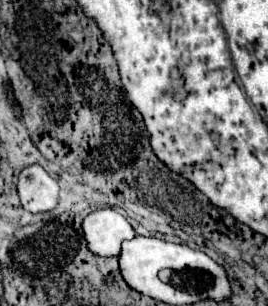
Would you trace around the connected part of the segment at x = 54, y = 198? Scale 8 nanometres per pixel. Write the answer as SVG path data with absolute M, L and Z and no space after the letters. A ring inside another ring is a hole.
M30 165L20 173L18 195L30 213L44 213L58 205L58 181L40 165Z

